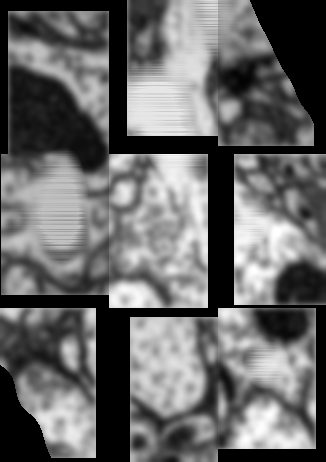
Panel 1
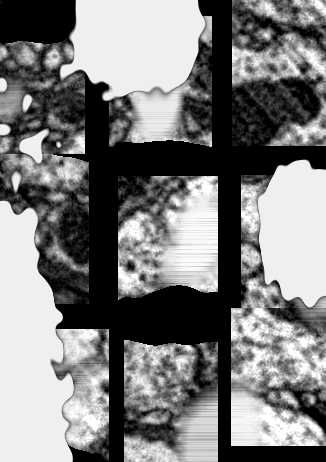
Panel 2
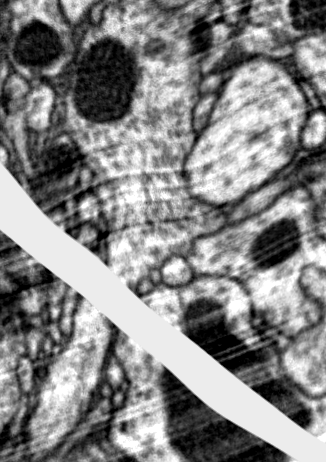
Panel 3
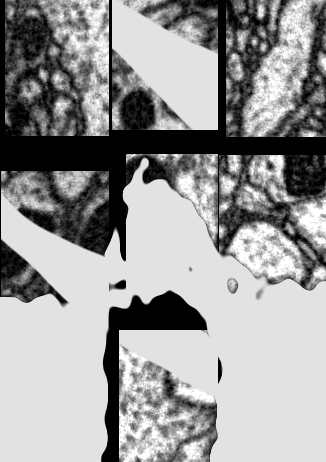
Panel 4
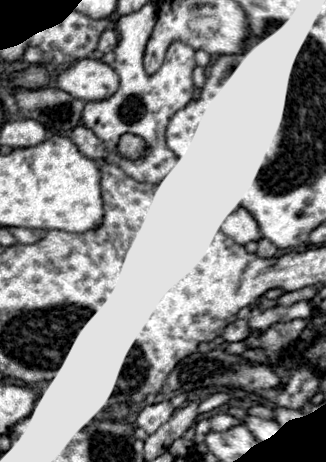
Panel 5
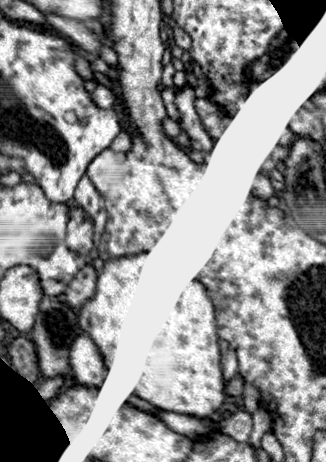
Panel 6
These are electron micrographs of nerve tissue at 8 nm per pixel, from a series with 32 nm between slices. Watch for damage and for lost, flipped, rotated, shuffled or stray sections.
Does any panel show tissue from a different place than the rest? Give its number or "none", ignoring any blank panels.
none

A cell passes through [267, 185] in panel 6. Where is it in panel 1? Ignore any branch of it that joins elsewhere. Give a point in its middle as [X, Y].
[263, 184]

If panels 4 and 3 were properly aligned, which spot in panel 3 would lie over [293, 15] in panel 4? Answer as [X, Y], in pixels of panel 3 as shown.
[88, 316]

